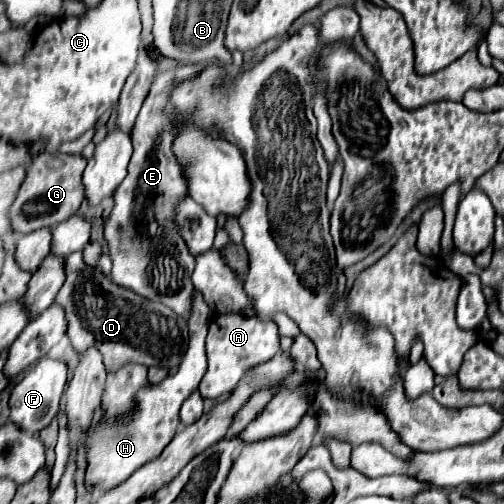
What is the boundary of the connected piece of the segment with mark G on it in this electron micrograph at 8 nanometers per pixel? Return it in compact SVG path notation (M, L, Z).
M42 153L34 157L32 165L26 171L26 179L16 191L16 199L8 209L10 227L16 237L22 237L40 227L56 227L64 219L76 213L80 203L84 201L82 187L82 171L86 167L86 159L82 155L66 155L66 153Z

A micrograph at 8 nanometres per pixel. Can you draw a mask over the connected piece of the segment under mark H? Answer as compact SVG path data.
M198 291L192 293L192 311L188 311L188 327L190 327L190 345L182 359L180 369L176 375L166 377L158 385L150 385L140 389L136 411L130 421L104 421L102 415L96 417L96 429L92 443L88 445L88 473L86 485L102 485L104 489L112 489L118 483L126 481L138 467L152 461L160 455L160 451L172 441L176 427L178 427L178 411L182 401L198 389L206 373L206 353L204 353L204 339L208 331L208 323L212 319L212 309L204 303L204 297Z

